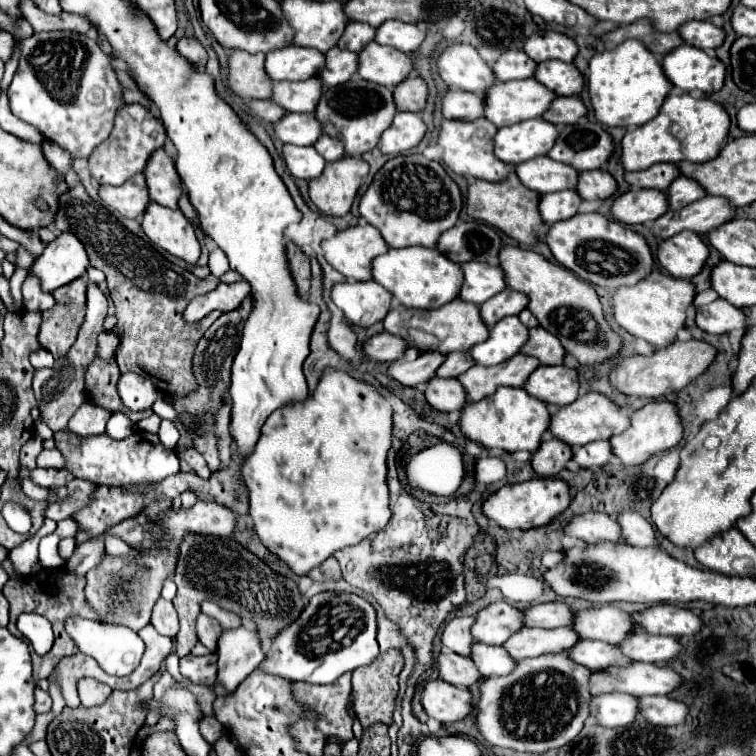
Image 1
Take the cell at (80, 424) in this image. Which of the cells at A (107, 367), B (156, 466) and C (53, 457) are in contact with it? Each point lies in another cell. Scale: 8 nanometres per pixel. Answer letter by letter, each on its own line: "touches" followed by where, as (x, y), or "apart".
A: touches (99, 406)
B: touches (92, 434)
C: apart

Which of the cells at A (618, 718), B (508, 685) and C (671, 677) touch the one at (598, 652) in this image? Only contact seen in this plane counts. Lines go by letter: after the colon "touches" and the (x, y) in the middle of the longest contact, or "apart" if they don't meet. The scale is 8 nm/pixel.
A: apart
B: touches (578, 662)
C: touches (611, 666)

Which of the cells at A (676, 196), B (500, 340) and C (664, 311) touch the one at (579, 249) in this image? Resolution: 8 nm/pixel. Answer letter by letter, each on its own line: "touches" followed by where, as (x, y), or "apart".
A: apart
B: apart
C: touches (633, 284)

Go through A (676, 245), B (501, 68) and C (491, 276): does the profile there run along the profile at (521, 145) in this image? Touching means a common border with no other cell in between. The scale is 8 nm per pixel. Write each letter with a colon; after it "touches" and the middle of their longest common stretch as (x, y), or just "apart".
A: apart
B: apart
C: apart

